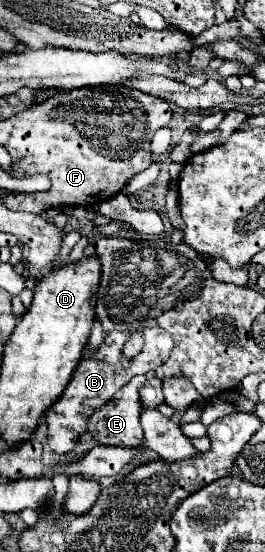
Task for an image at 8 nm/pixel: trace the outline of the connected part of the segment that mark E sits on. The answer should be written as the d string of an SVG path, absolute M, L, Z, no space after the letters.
M134 377L126 383L102 409L88 419L88 433L100 445L138 447L142 445L142 427L138 427L138 415L142 411L138 389L146 377Z

